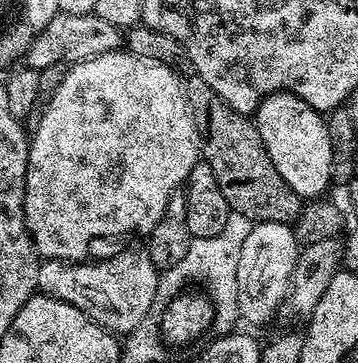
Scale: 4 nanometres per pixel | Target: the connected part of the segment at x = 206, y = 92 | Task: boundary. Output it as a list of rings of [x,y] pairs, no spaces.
[[[135,26],[125,33],[124,48],[133,56],[160,62],[178,75],[186,104],[190,107],[190,117],[198,131],[201,159],[212,166],[212,174],[216,174],[216,182],[220,182],[220,191],[230,204],[231,212],[244,214],[244,218],[252,222],[290,224],[297,221],[304,201],[294,193],[292,186],[288,186],[288,182],[284,182],[284,178],[280,178],[276,166],[272,166],[272,158],[268,158],[268,150],[264,150],[257,124],[250,116],[232,110],[232,106],[225,104],[220,94],[198,76],[180,42],[168,38],[168,34],[160,34],[160,30]]]

